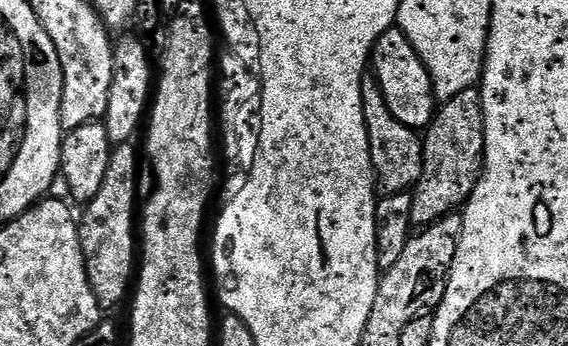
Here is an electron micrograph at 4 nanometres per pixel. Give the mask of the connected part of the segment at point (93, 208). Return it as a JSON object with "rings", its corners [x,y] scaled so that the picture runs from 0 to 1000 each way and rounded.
{"rings":[[[238,410],[202,416],[197,428],[194,477],[187,477],[187,523],[180,523],[180,546],[146,601],[148,624],[139,624],[141,705],[144,743],[151,766],[151,801],[158,812],[158,835],[165,835],[165,858],[178,893],[204,887],[224,867],[229,832],[236,818],[236,775],[243,760],[243,587],[239,598],[239,503],[246,494],[246,460],[239,451]]]}

